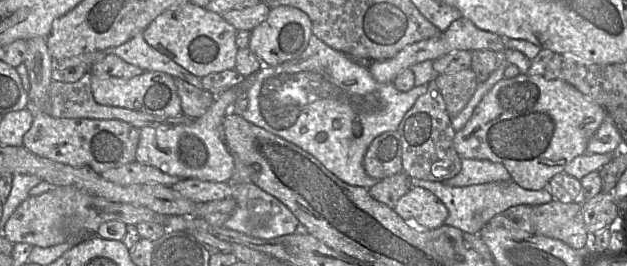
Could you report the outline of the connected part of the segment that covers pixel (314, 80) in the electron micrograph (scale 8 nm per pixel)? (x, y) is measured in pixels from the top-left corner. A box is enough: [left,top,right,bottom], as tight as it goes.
[237,34,428,189]

